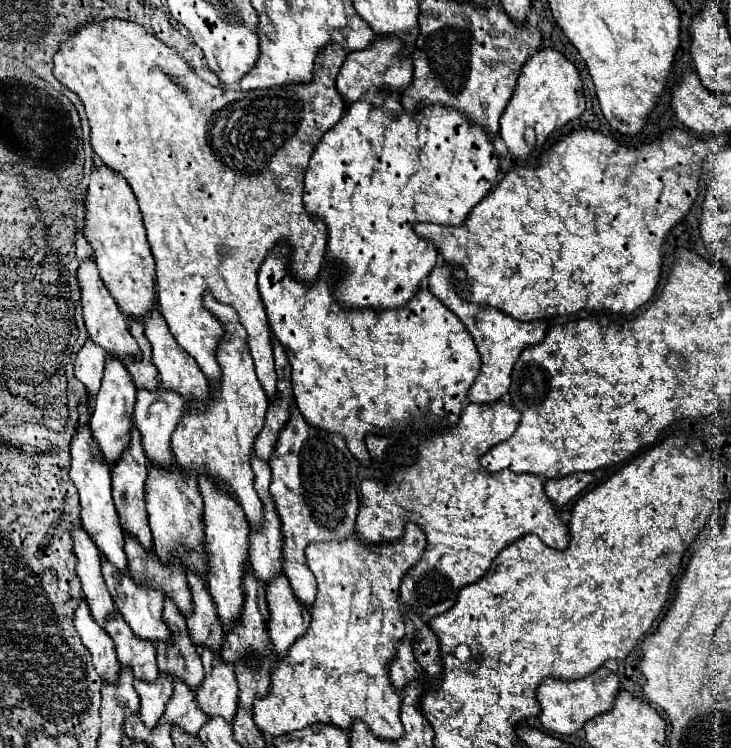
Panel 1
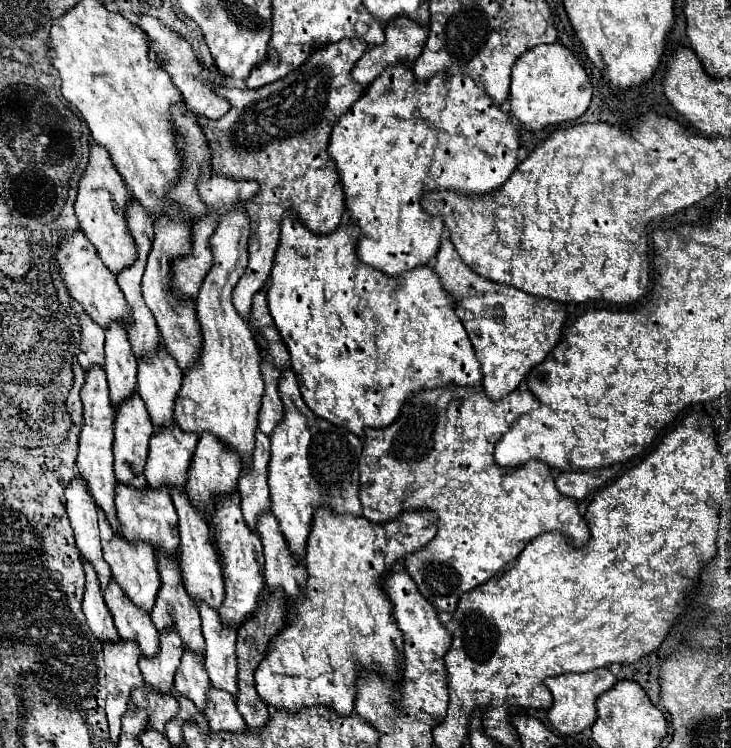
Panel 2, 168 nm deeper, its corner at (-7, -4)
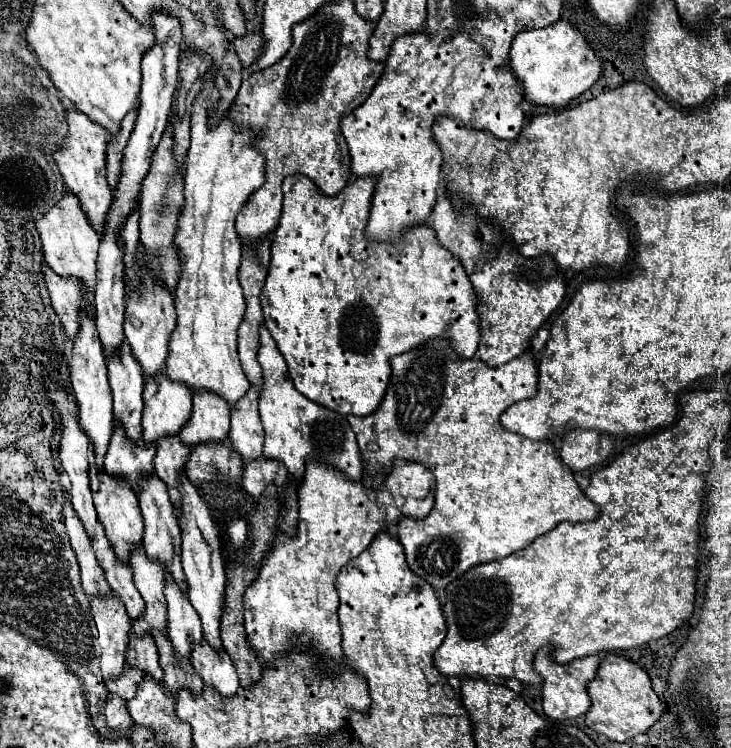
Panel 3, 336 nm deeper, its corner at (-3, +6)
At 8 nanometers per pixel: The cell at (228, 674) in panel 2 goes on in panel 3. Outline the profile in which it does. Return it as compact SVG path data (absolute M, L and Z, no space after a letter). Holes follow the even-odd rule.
M183 473L183 481L179 481L179 493L183 493L183 501L179 507L183 509L183 513L175 513L175 515L181 527L181 565L189 583L189 601L201 617L203 637L209 641L211 647L221 649L219 621L221 621L223 593L225 593L225 581L227 581L223 571L223 559L221 559L221 541L207 505L203 503L203 499L199 497L191 481L187 481L185 473Z

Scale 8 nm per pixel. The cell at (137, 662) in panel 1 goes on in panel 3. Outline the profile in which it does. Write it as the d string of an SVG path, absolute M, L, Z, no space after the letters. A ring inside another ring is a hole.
M99 523L95 525L93 549L95 549L95 555L97 555L103 571L105 571L105 577L107 577L111 589L125 603L129 617L137 619L143 613L145 603L143 603L139 591L133 585L131 565L123 565L119 561L119 557L115 557L115 553L111 553L111 545L107 545L107 537L103 537L103 525L99 525Z

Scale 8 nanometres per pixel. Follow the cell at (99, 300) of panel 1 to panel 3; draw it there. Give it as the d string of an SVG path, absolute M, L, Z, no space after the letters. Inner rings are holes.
M65 193L59 203L55 203L39 221L35 221L35 229L39 231L43 253L49 267L59 273L61 277L77 277L83 281L91 291L95 289L97 277L97 247L99 247L99 233L91 227L87 215L83 213L79 199L73 193Z

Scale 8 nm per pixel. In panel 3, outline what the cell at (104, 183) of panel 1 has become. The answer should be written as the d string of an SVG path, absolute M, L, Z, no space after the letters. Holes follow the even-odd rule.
M67 107L65 117L67 117L69 135L65 137L61 147L53 153L53 159L59 167L59 173L63 175L67 189L79 197L79 203L81 203L83 211L87 213L91 225L97 231L103 231L103 219L105 219L107 209L111 207L111 201L113 201L113 193L111 193L107 179L105 179L107 131L101 125L89 121L85 117L85 113L79 111L77 107Z

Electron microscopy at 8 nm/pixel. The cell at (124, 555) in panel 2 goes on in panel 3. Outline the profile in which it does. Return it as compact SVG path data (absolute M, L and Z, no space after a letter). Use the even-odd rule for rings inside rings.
M91 471L91 491L99 521L105 525L107 537L121 561L129 561L131 549L141 543L143 539L143 519L137 503L137 493L131 493L131 485L123 485L123 481L111 481L107 471L95 473Z

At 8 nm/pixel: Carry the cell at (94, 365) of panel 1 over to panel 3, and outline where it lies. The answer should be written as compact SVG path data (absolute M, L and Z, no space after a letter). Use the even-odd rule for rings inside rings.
M45 263L43 275L47 281L51 305L59 315L67 335L73 339L79 331L79 309L85 305L83 297L79 295L79 281L71 281L71 277L59 277L53 269Z

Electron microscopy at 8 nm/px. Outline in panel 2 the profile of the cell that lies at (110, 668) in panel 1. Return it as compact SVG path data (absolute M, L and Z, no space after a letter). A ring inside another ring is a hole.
M83 561L83 567L85 567L85 575L87 575L87 585L85 585L85 595L83 595L83 613L87 617L87 625L91 631L95 631L95 637L101 643L117 643L119 635L115 631L111 613L107 611L107 605L103 601L103 591L99 589L99 579L89 563Z

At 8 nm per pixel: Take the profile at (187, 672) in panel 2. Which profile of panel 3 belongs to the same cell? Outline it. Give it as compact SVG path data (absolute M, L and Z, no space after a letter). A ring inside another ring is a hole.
M165 571L165 599L167 599L167 637L173 643L177 655L189 657L191 655L191 643L197 643L203 639L203 629L199 615L191 607L187 593L183 589L177 589L175 581L167 577Z

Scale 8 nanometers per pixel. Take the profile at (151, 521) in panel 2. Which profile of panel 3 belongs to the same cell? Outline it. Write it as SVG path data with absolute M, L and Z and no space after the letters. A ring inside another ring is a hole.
M113 425L113 435L105 457L105 469L111 475L121 475L133 485L133 489L137 489L139 477L155 471L153 469L155 451L157 451L155 445L135 443L123 433L121 425Z

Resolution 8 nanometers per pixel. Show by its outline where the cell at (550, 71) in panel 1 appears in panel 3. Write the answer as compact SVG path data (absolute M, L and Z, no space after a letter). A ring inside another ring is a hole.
M563 19L537 31L517 33L509 51L509 65L523 85L527 101L555 109L585 93L601 75L601 59L583 39L581 31Z

